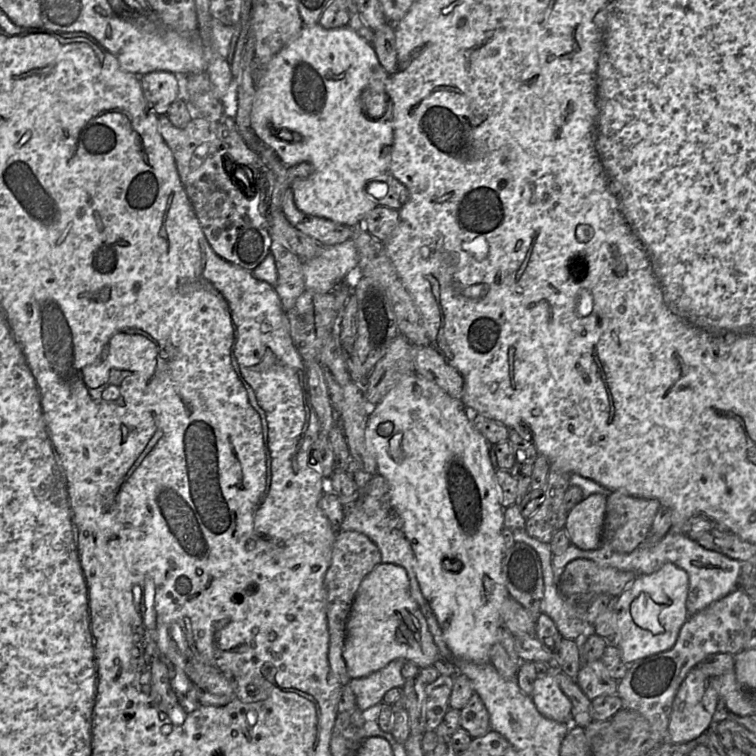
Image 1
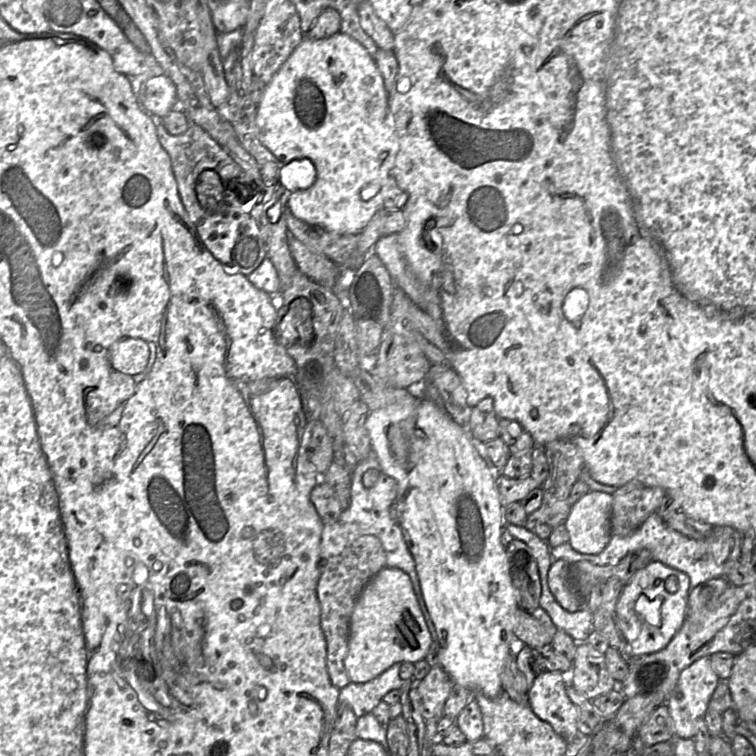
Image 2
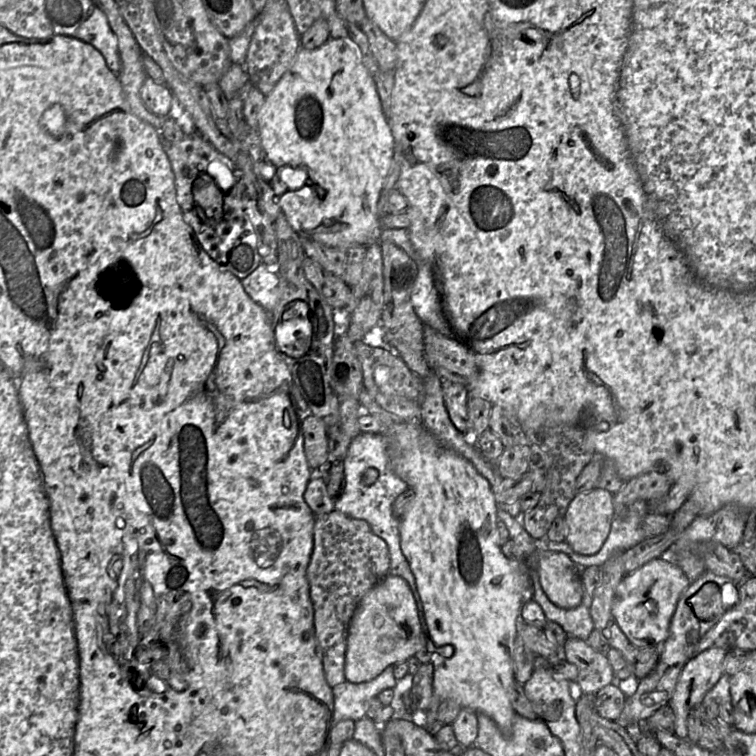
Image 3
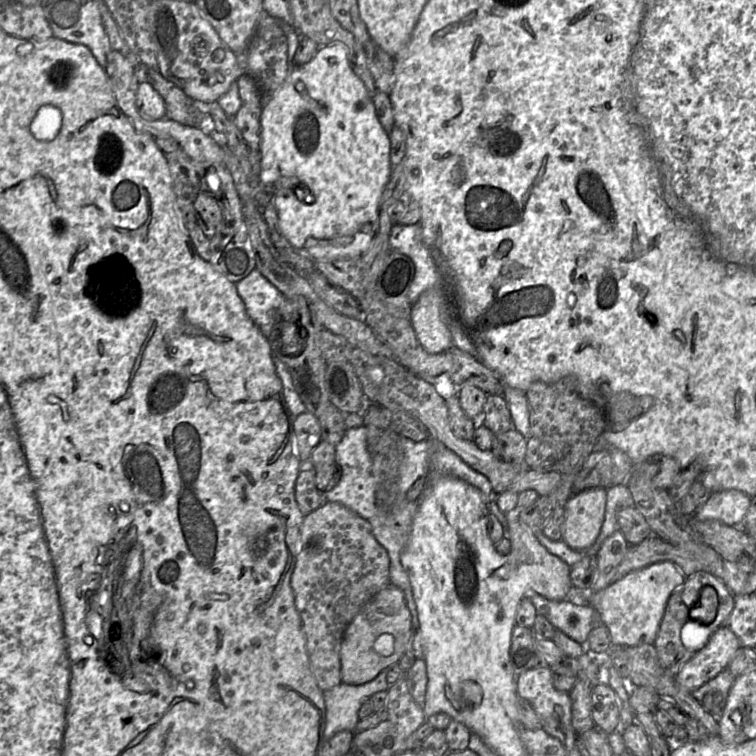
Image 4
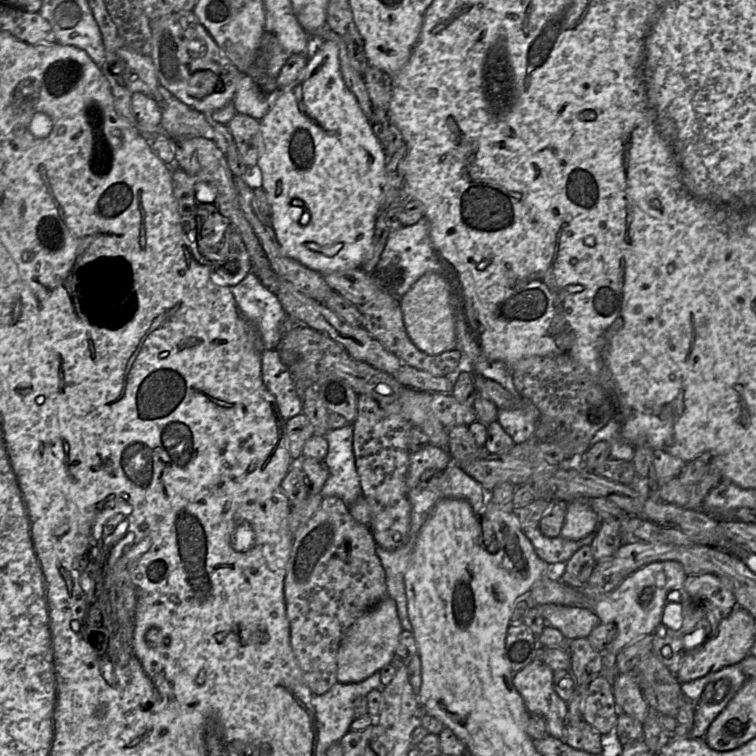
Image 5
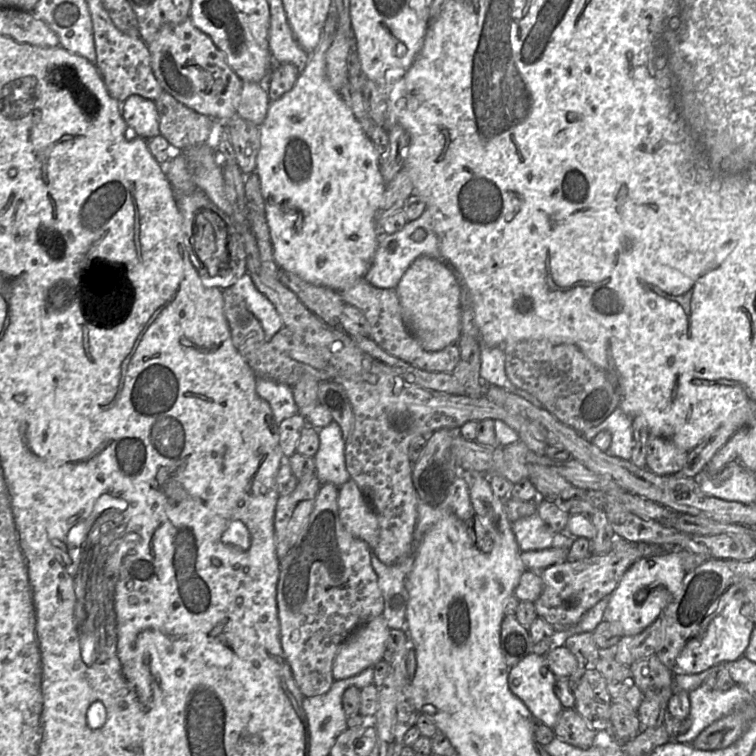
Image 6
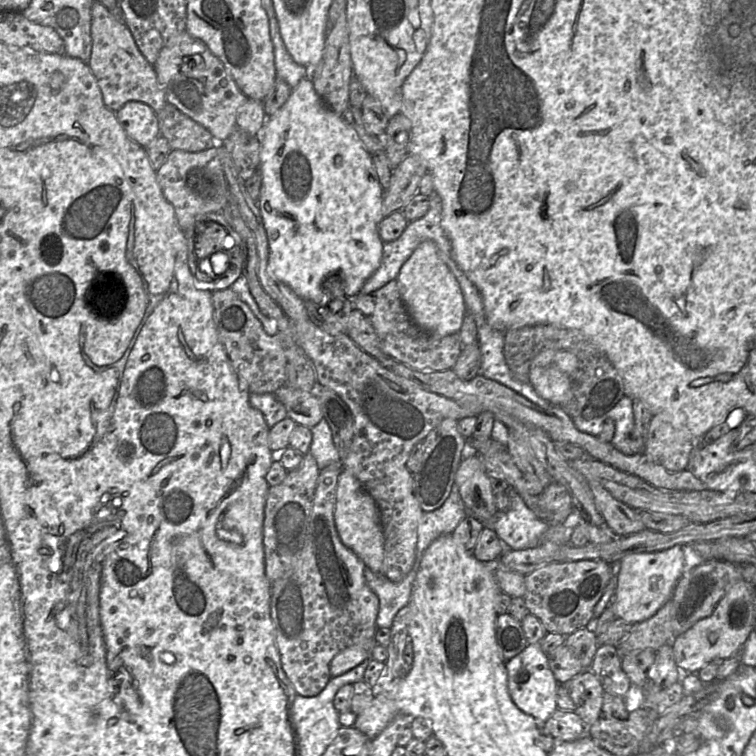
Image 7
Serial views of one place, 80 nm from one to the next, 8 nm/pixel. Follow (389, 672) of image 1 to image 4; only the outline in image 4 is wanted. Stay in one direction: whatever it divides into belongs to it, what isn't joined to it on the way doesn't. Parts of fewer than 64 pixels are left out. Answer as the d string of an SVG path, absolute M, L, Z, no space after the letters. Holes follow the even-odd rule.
M386 671L362 685L341 683L323 692L325 704L324 738L330 739L342 730L354 731L359 718L361 705L373 694L388 690L390 684L386 679Z

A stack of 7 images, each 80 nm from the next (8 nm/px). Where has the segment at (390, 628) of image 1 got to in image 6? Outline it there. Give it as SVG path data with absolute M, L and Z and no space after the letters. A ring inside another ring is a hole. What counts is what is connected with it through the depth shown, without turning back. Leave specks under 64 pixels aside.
M383 615L357 628L340 646L333 662L333 678L353 677L383 659L390 628Z

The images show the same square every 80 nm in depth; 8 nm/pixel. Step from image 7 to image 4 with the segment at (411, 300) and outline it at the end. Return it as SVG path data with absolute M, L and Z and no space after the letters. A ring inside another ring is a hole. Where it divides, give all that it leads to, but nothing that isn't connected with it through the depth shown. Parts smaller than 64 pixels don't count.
M442 288L428 289L411 307L411 324L419 343L429 354L450 352L453 347L442 293Z

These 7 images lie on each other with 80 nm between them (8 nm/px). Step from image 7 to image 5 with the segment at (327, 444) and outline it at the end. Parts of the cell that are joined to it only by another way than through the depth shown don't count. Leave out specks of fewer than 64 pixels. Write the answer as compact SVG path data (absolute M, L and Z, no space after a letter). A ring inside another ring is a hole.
M353 425L332 429L324 436L328 443L324 463L329 476L321 496L335 496L351 505L363 496L353 452Z

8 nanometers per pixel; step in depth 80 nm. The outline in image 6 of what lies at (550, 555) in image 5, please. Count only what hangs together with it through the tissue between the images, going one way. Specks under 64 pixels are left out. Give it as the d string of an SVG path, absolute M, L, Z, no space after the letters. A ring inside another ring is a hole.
M535 513L511 523L512 531L521 551L542 550L551 547L570 549L574 538L565 533L552 531Z

